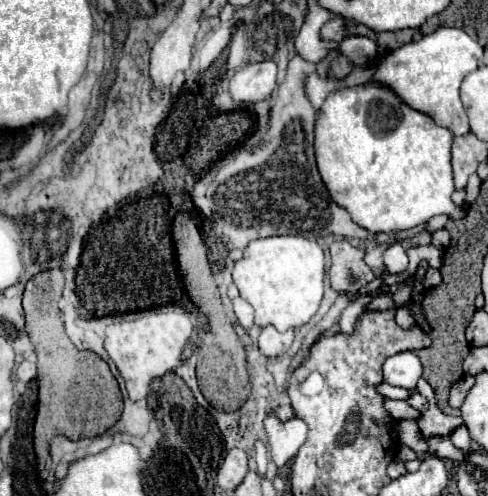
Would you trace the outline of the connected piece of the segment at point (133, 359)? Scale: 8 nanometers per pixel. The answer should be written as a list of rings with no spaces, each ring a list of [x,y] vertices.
[[[144,310],[144,314],[142,311],[128,312],[126,317],[126,321],[106,327],[104,349],[122,375],[128,397],[138,401],[148,395],[148,385],[154,377],[162,377],[166,371],[172,371],[182,363],[182,351],[194,327],[186,311]]]

